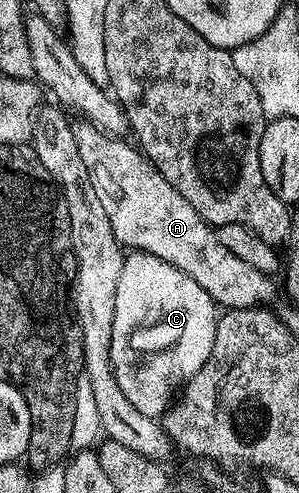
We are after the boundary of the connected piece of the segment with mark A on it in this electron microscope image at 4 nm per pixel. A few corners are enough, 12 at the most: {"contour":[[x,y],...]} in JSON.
{"contour":[[74,125],[124,249],[177,266],[220,309],[275,284],[138,147]]}

